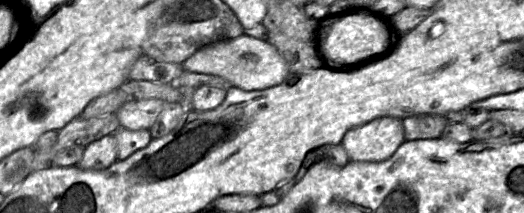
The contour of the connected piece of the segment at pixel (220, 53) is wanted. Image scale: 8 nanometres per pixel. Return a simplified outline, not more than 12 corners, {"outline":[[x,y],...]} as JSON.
{"outline":[[244,34],[201,47],[185,71],[246,91],[291,75],[275,46]]}

